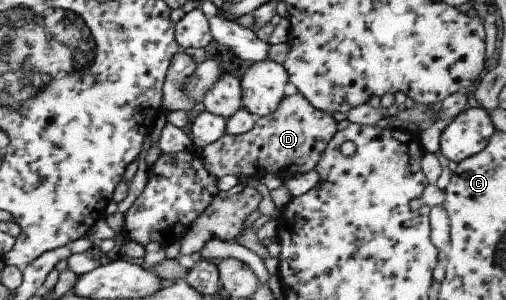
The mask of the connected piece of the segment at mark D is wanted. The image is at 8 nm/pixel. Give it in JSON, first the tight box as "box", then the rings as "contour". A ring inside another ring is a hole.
{"box":[199,93,336,182],"contour":[[[296,93],[293,96],[284,97],[273,113],[259,117],[248,132],[241,135],[225,134],[215,143],[206,145],[200,150],[199,158],[205,171],[215,179],[225,175],[259,179],[265,174],[272,174],[284,182],[294,175],[310,172],[315,167],[330,136],[336,132],[334,124],[331,115],[315,109],[300,93]]]}

